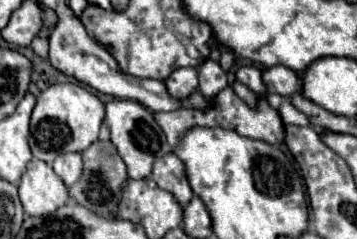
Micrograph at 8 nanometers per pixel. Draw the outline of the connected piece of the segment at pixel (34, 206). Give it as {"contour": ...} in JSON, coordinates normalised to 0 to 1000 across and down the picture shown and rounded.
{"contour":[[[106,661],[84,669],[78,711],[50,770],[50,803],[67,887],[84,904],[151,895],[190,845],[190,787],[174,745],[157,736],[146,695]]]}

